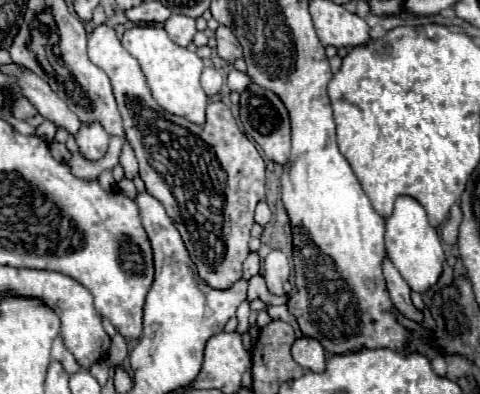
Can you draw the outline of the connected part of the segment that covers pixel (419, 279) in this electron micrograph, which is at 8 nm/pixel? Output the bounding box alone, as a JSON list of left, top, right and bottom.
[386,196,446,294]

